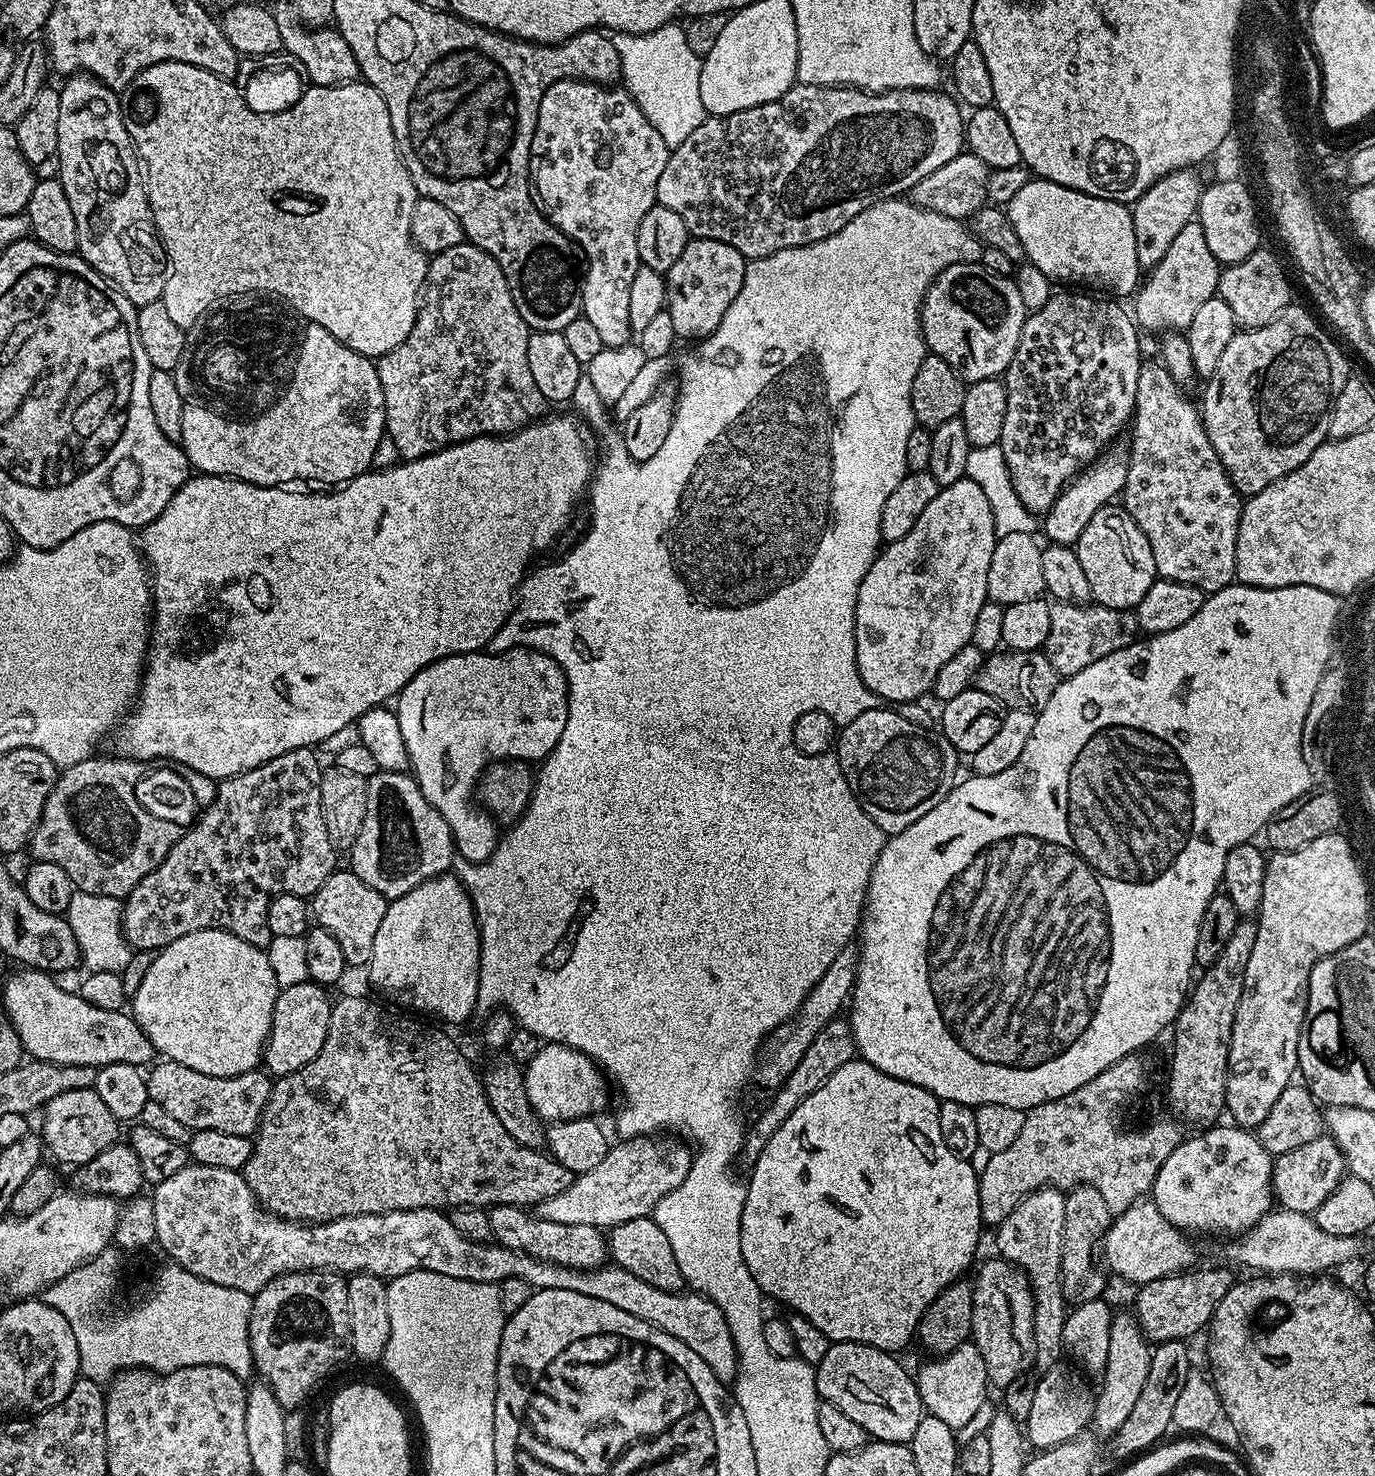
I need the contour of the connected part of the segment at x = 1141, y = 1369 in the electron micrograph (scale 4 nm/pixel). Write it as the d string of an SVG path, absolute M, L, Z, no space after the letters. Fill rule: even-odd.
M1117 1311L1110 1326L1110 1354L1106 1358L1106 1370L1102 1373L1104 1380L1100 1384L1100 1392L1095 1393L1096 1408L1092 1411L1093 1429L1115 1434L1120 1431L1122 1422L1126 1422L1130 1410L1138 1403L1142 1394L1142 1386L1146 1386L1146 1374L1150 1371L1152 1348L1150 1341L1144 1336L1135 1315L1131 1311Z

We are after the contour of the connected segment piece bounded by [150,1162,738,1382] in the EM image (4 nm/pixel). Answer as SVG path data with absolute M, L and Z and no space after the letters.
M190 1162L178 1174L166 1178L166 1182L155 1185L150 1192L154 1206L154 1230L158 1248L168 1255L173 1264L190 1270L198 1278L206 1282L214 1282L218 1286L226 1286L230 1290L242 1290L249 1294L261 1292L275 1276L284 1276L287 1272L318 1272L327 1270L341 1274L369 1272L381 1278L391 1278L417 1272L418 1269L446 1274L446 1278L458 1278L466 1282L482 1282L483 1284L500 1285L506 1278L522 1278L533 1290L574 1290L574 1294L586 1294L586 1298L598 1298L598 1302L610 1302L610 1306L618 1306L618 1310L626 1310L626 1314L634 1314L634 1318L642 1318L642 1322L650 1322L658 1330L678 1338L714 1374L718 1379L732 1382L736 1379L736 1347L734 1338L730 1338L730 1326L726 1326L726 1318L722 1310L710 1298L698 1292L684 1290L667 1292L658 1290L658 1286L650 1286L650 1282L642 1282L638 1274L630 1274L630 1270L615 1266L601 1266L590 1270L578 1270L570 1266L558 1266L545 1260L534 1258L525 1252L510 1250L495 1242L483 1244L470 1242L470 1238L462 1238L458 1230L448 1221L447 1215L439 1208L419 1208L418 1210L398 1210L386 1214L362 1214L347 1216L337 1220L326 1220L323 1224L306 1224L295 1220L285 1220L260 1207L256 1195L244 1180L240 1172L234 1170L218 1170L218 1166L202 1166Z

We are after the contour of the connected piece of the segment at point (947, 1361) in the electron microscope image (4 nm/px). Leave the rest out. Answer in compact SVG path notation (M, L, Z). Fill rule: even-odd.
M971 1342L958 1346L946 1356L929 1361L914 1376L924 1411L934 1418L942 1418L942 1422L946 1422L946 1426L953 1430L961 1430L979 1414L988 1396L990 1381L986 1374L986 1362L982 1362L982 1354Z

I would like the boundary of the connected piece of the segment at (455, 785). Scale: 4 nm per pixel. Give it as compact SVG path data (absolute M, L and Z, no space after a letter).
M517 646L510 649L509 652L503 653L503 655L481 650L458 654L457 656L447 656L441 660L435 660L433 664L422 670L418 670L418 674L414 674L414 678L410 678L410 682L406 682L406 686L400 691L399 696L395 697L394 711L398 718L398 726L402 726L402 742L406 742L406 754L408 755L411 775L415 776L416 784L422 790L426 802L430 802L430 806L434 806L434 810L438 810L438 814L442 814L442 818L446 818L446 822L452 831L454 848L459 859L466 860L470 864L481 864L482 861L491 859L492 852L496 849L498 843L498 832L496 836L497 821L493 820L483 807L475 806L476 808L472 808L472 800L474 804L474 793L477 791L480 777L484 775L484 770L494 763L533 762L532 760L543 762L556 749L558 738L562 738L562 730L566 727L566 718L568 717L566 674L560 669L558 662L554 662L552 656L533 648Z

